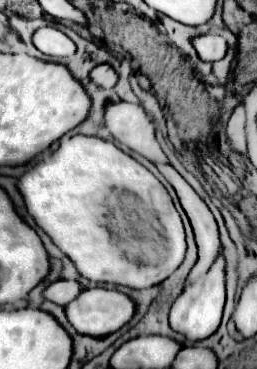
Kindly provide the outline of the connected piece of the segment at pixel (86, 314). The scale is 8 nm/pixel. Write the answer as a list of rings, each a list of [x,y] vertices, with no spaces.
[[[85,290],[77,300],[65,306],[69,322],[79,334],[107,336],[123,328],[135,314],[135,302],[117,290]]]

